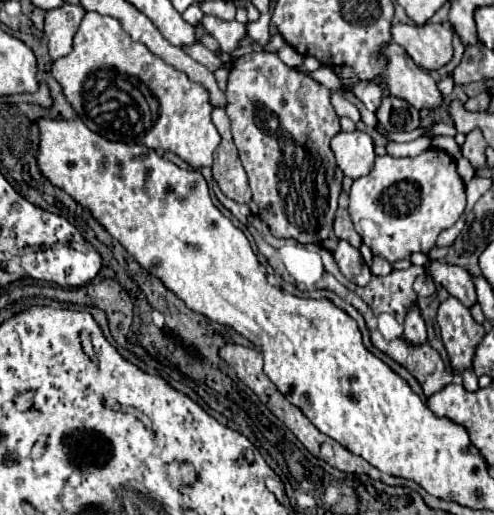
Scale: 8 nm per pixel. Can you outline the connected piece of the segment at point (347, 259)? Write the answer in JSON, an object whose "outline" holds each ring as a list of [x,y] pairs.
{"outline":[[[339,241],[339,247],[335,249],[333,257],[335,257],[341,273],[343,273],[351,283],[355,283],[355,285],[359,285],[359,287],[365,287],[365,285],[369,283],[369,279],[371,279],[369,267],[365,265],[361,253],[359,253],[355,247],[351,247],[347,241]]]}

